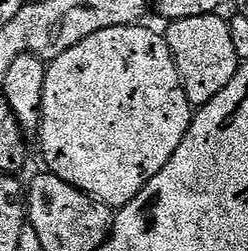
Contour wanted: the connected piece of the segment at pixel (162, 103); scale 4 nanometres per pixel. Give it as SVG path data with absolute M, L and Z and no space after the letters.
M128 24L99 30L99 34L83 38L79 46L71 46L71 50L56 56L45 69L39 131L44 167L114 210L133 201L139 190L171 162L171 154L179 150L179 142L183 142L195 115L181 85L169 43L160 31L152 32L145 27Z

